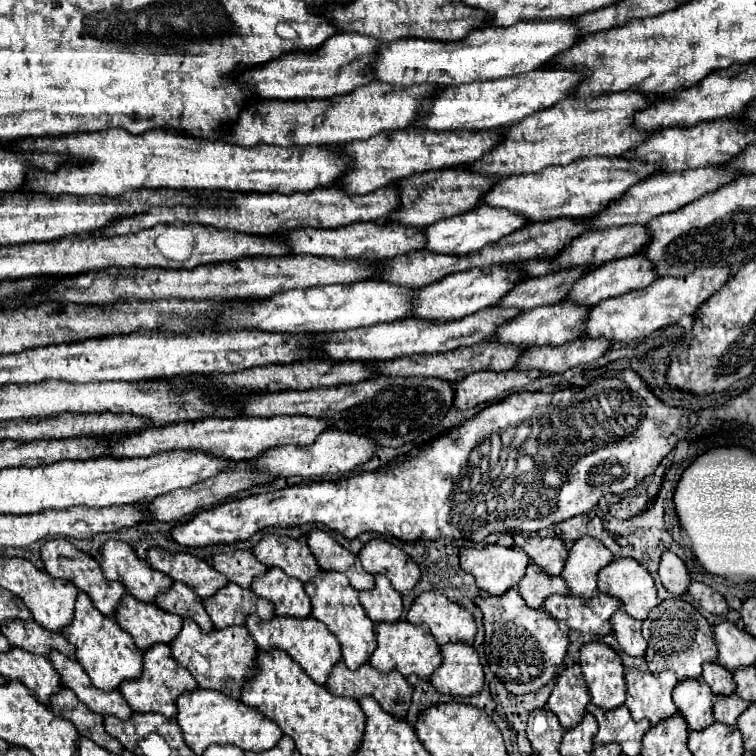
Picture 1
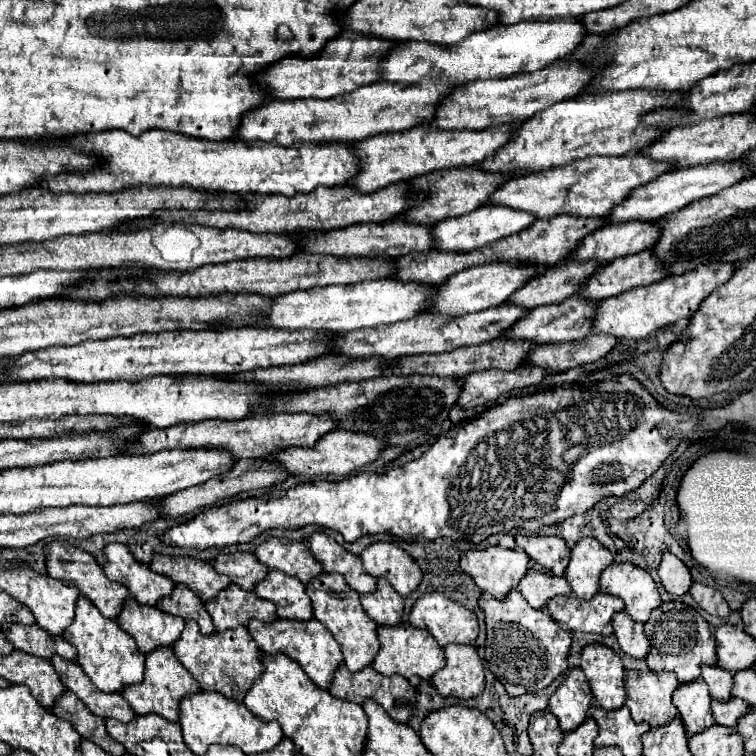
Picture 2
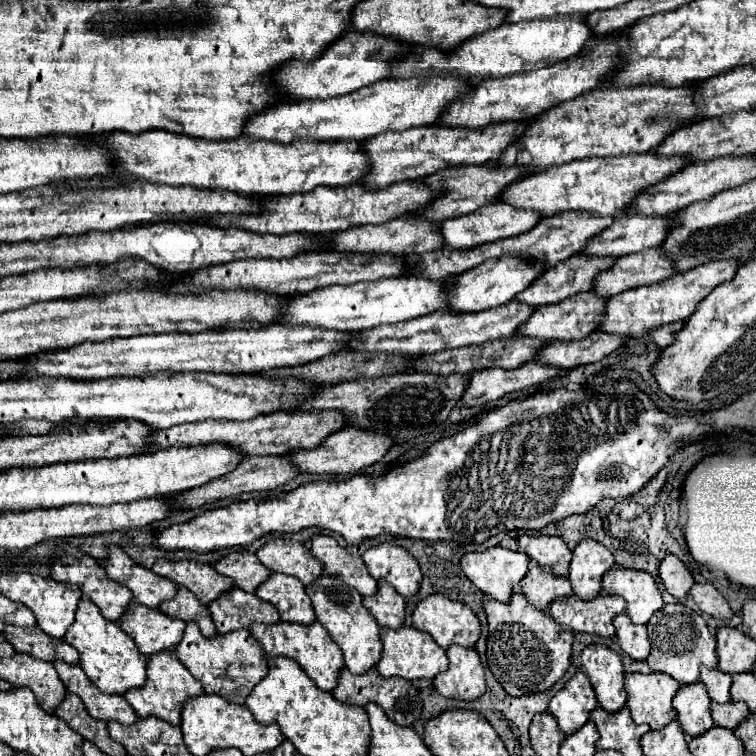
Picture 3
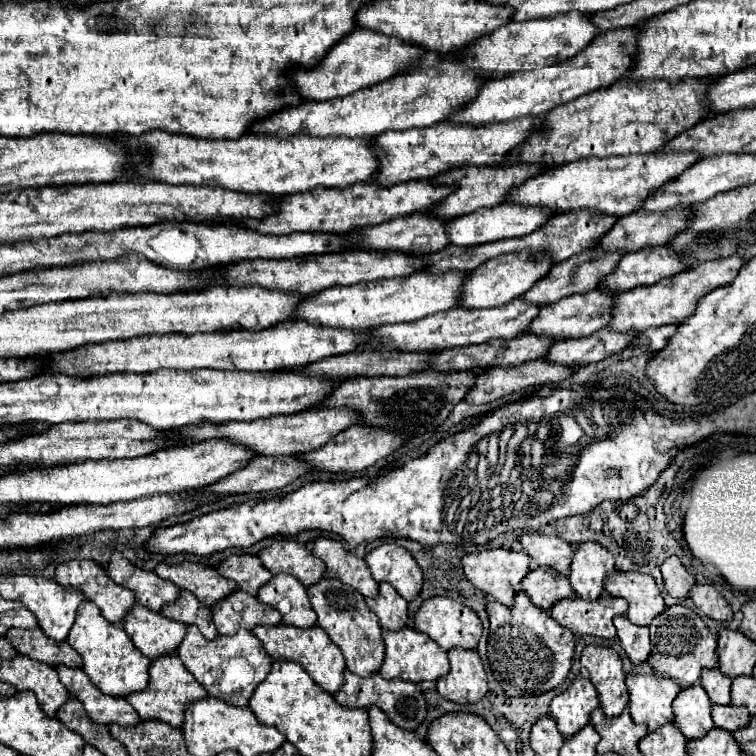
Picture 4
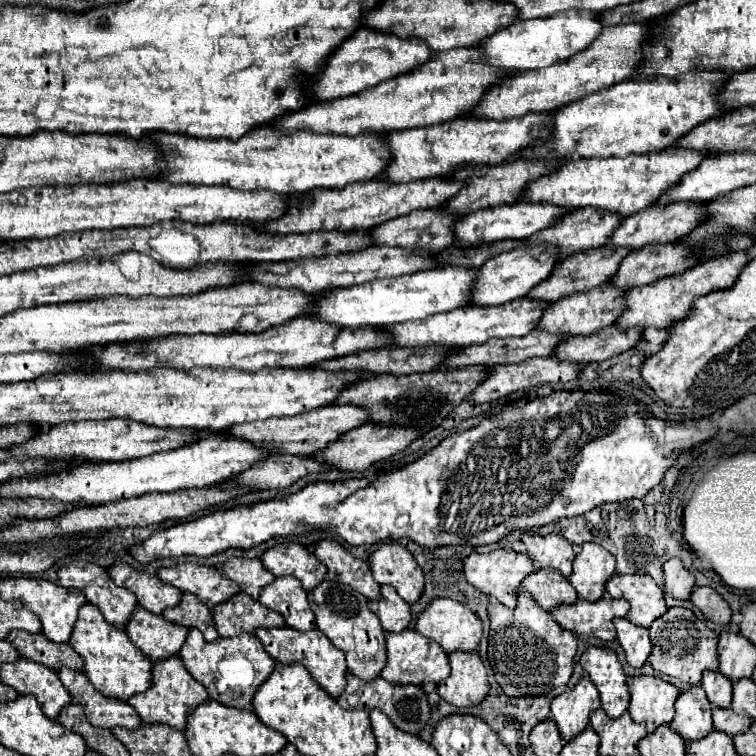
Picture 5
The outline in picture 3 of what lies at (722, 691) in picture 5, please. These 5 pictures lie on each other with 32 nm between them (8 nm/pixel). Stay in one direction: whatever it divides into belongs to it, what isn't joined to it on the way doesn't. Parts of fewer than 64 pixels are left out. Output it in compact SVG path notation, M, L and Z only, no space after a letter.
M702 668L700 680L706 684L708 694L712 700L724 704L730 700L730 686L732 686L732 676L728 672L720 672L718 668Z

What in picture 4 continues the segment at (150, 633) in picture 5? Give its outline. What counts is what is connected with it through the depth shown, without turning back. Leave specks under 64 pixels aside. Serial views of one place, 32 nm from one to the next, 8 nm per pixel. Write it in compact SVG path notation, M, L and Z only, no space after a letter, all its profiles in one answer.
M138 602L122 620L122 628L132 638L134 646L148 658L176 652L186 634L184 624L168 620L160 612L152 612Z

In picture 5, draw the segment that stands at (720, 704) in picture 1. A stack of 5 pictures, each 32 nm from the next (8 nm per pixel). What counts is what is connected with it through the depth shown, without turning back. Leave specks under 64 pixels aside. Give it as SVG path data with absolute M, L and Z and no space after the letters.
M714 708L712 712L714 718L714 728L720 732L726 732L730 736L738 734L738 732L746 732L750 728L748 716L744 716L744 712L732 712L730 708Z

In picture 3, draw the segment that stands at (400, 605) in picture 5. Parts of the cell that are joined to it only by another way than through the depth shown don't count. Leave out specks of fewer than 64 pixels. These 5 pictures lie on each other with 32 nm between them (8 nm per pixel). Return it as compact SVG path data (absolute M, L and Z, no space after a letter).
M380 580L378 592L364 596L362 602L382 628L400 628L404 624L406 600L386 580Z

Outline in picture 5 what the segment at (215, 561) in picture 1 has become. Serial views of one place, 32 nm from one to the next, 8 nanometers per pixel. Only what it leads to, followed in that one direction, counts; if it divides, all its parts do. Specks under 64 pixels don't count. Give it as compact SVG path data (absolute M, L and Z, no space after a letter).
M234 558L224 564L222 574L234 580L240 590L250 594L254 600L258 600L260 590L274 580L274 576L262 566L258 558Z

